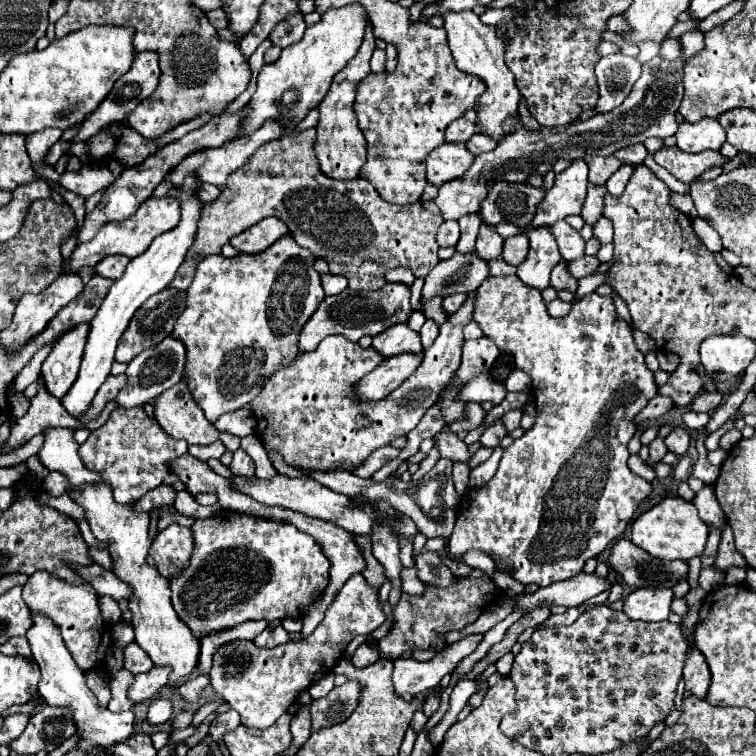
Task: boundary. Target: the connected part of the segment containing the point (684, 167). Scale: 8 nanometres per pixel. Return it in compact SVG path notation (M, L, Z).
M664 146L654 154L654 160L656 160L656 164L664 166L672 176L676 176L680 182L690 184L704 170L714 168L714 166L726 166L732 158L726 158L714 150L706 150L700 154L688 154L676 146L672 146L672 148Z

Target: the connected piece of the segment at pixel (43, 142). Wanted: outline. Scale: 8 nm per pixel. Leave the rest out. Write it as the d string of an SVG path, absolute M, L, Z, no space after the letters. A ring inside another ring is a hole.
M48 128L44 132L34 132L32 136L26 136L28 140L28 155L32 160L32 168L36 170L38 174L42 174L53 182L58 182L61 175L55 171L54 167L46 164L46 155L50 146L56 144L60 140L62 132L60 130L54 130L54 128Z

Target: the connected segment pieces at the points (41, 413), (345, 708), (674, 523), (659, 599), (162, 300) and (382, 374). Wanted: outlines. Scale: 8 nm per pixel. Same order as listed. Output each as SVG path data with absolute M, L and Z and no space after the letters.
M42 376L38 378L38 382L40 382L38 394L30 400L30 408L28 408L26 416L18 418L16 426L10 432L10 438L6 440L6 444L10 444L12 448L22 446L24 442L28 442L32 436L40 434L46 428L60 428L60 426L73 430L88 428L92 432L103 426L111 412L117 408L115 402L111 401L96 420L92 420L88 424L80 424L74 416L70 416L66 412L62 402L48 392L48 388L44 386Z
M346 682L334 688L328 696L310 702L310 716L312 716L312 732L340 724L346 720L358 704L360 698L360 684Z
M664 498L648 512L640 514L632 522L630 540L644 548L650 556L660 560L688 560L692 556L702 556L704 544L708 538L708 526L698 518L696 506L682 498Z
M638 588L626 596L624 612L632 620L660 622L670 614L672 588Z
M164 288L164 292L158 292L156 296L152 296L152 300L148 300L148 304L144 304L144 308L140 308L140 312L136 312L136 316L132 318L132 324L128 326L128 330L120 338L120 344L116 350L116 360L128 362L128 360L132 360L132 356L142 352L144 348L152 348L164 336L172 334L174 322L178 320L180 312L184 312L184 308L186 308L186 290Z
M404 352L400 356L386 358L376 370L372 370L360 384L356 386L356 394L362 400L380 400L388 396L396 386L400 386L408 376L416 372L424 358L424 352Z

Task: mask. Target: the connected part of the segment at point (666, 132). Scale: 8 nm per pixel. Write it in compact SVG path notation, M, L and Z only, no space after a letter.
M699 29L686 32L680 36L684 58L680 60L660 60L658 56L642 66L642 76L634 84L628 98L606 114L596 114L588 120L574 120L566 126L554 126L554 128L540 128L536 132L516 132L516 136L508 136L508 140L500 140L496 150L480 154L474 158L474 164L470 170L450 182L444 182L438 190L438 196L432 200L444 220L458 220L464 214L478 212L480 202L486 198L488 188L496 180L508 180L508 182L526 182L532 174L548 174L552 170L552 164L560 158L576 160L584 156L610 156L620 148L626 148L630 144L644 142L650 136L666 138L674 136L678 122L676 112L682 102L682 66L686 56L696 54L700 48L704 48L704 34Z

